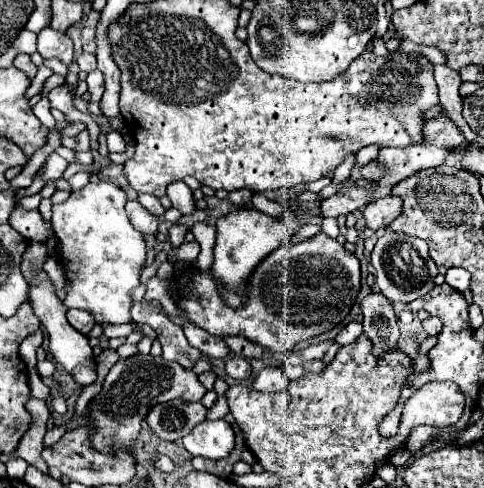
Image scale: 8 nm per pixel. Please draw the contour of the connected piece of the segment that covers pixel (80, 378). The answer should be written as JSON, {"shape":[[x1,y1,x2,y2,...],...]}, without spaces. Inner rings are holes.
{"shape":[[77,366,73,371,72,378,77,384,87,386,87,384,93,384,93,382,95,382,97,374,95,374,95,370,91,370,91,368]]}

